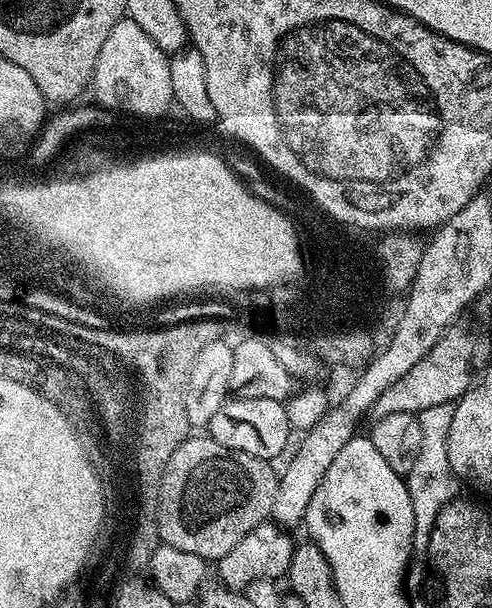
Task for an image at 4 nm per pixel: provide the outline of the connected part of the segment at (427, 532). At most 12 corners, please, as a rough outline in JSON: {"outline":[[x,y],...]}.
{"outline":[[453,404],[419,413],[423,446],[404,477],[415,514],[407,584],[417,588],[429,539],[459,481],[447,456]]}

